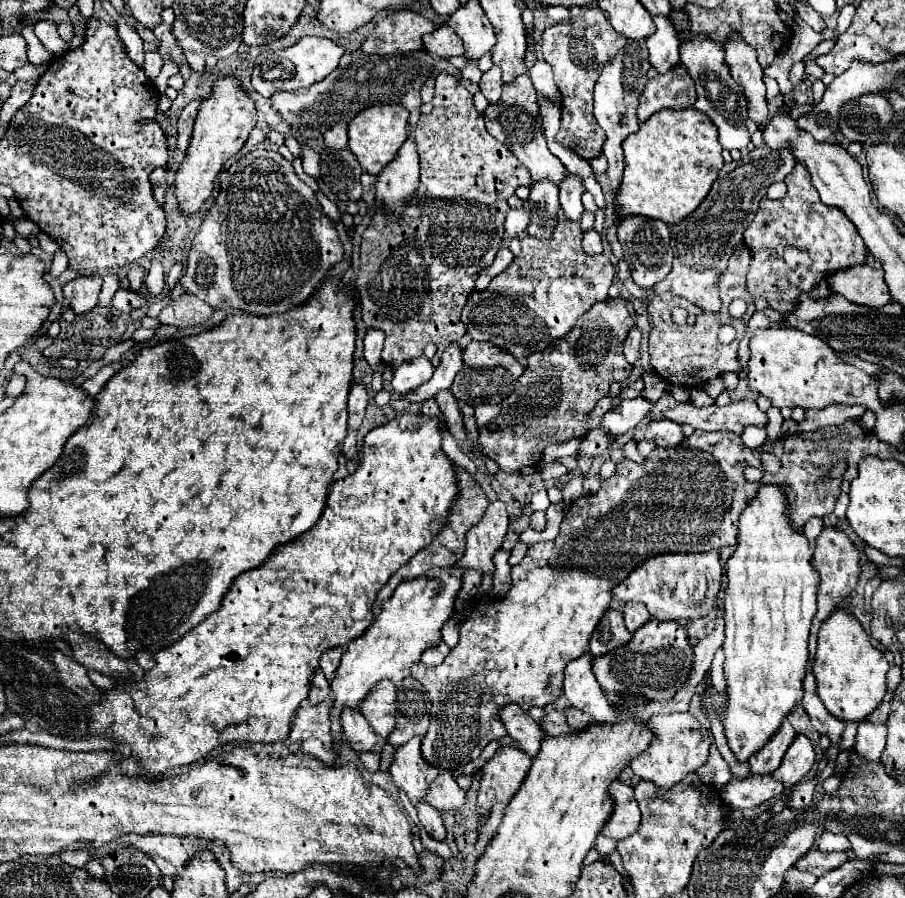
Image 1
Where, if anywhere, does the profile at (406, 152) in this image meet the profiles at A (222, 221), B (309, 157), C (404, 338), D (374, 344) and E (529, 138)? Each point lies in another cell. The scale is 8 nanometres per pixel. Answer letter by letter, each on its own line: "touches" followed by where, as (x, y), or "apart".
A: apart
B: apart
C: touches (418, 180)
D: apart
E: apart

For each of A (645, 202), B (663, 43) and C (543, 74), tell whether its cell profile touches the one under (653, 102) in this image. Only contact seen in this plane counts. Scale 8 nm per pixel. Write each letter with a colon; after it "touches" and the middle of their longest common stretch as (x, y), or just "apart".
A: touches (665, 109)
B: touches (670, 70)
C: apart

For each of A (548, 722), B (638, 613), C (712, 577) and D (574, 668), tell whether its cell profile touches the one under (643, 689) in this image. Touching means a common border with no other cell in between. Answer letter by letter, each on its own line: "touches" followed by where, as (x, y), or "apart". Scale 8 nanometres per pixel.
A: apart
B: touches (642, 625)
C: touches (667, 619)
D: touches (599, 685)

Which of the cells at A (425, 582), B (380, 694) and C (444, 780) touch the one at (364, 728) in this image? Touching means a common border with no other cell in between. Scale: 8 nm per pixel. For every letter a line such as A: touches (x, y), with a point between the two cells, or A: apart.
A: touches (340, 716)
B: touches (370, 724)
C: apart

